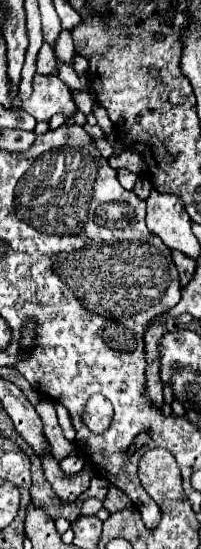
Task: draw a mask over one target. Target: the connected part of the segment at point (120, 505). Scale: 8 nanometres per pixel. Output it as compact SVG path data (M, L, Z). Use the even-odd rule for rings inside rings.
M110 484L108 496L106 496L106 500L104 500L104 508L106 508L108 512L118 512L118 510L132 508L132 506L134 506L132 500L130 500L122 490L118 490L114 484Z

